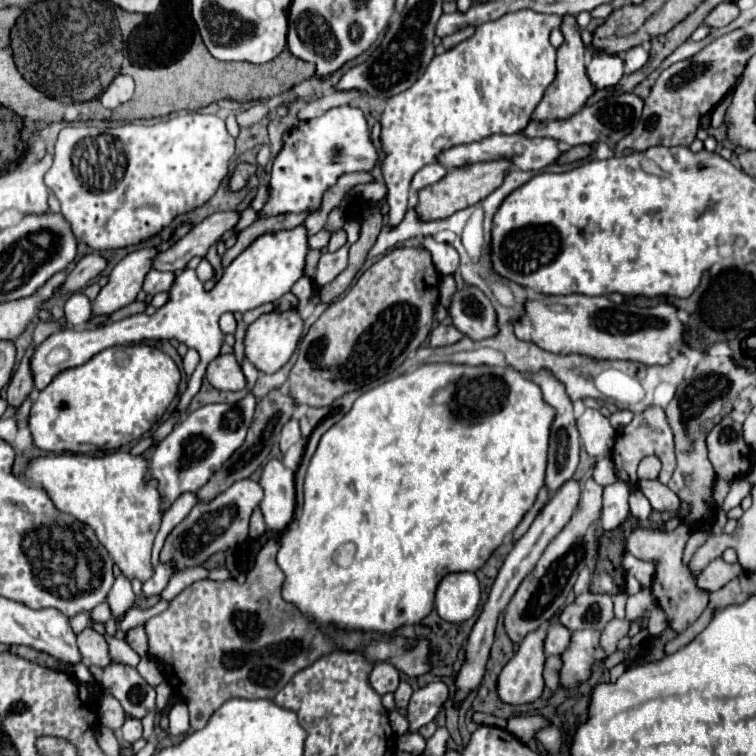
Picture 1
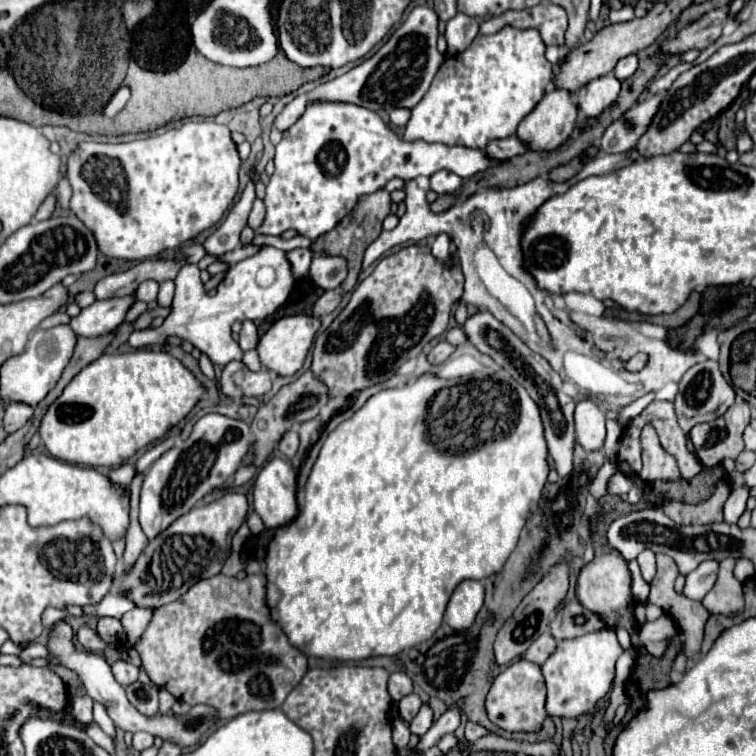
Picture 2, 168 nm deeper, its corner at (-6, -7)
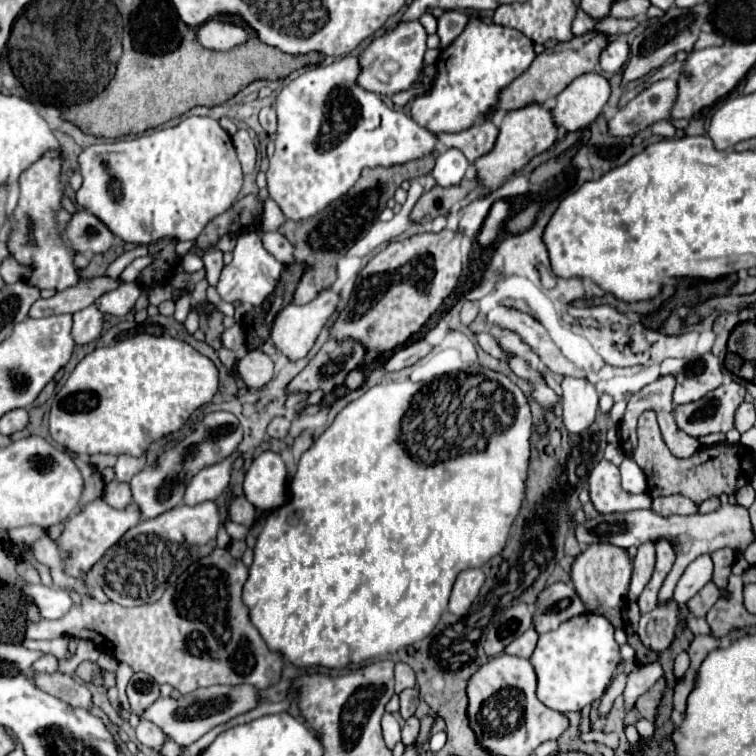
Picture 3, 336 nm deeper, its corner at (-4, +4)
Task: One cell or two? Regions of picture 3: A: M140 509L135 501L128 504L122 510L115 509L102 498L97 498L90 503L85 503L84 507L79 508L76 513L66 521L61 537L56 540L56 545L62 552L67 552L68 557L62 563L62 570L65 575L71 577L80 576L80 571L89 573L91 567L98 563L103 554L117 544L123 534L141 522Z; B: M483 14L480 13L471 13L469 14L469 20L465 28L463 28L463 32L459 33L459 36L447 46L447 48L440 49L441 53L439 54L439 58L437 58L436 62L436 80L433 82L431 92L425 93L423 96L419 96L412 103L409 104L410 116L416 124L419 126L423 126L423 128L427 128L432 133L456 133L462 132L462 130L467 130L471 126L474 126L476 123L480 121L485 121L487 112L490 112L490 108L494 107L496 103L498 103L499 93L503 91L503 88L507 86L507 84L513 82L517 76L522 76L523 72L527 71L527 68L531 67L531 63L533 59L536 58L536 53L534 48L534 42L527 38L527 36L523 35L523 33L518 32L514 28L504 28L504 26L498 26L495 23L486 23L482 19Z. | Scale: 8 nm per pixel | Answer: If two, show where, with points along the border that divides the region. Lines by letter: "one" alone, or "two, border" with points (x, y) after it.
A: one
B: one

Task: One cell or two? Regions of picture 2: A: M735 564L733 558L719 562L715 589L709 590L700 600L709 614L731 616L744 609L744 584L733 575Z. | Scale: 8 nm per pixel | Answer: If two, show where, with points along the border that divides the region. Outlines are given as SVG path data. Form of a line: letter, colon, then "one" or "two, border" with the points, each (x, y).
A: one

